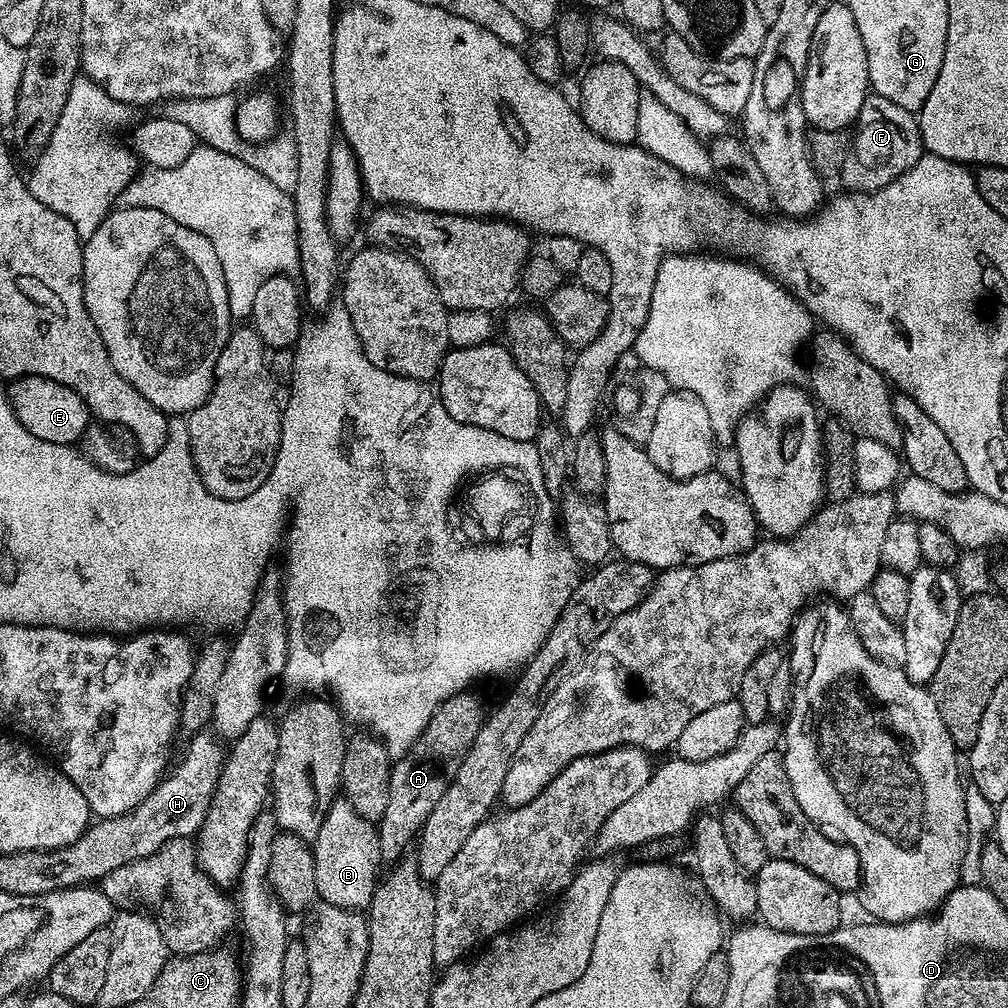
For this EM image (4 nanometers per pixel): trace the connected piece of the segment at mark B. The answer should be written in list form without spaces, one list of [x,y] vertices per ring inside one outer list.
[[[340,798],[328,807],[326,818],[322,818],[322,828],[318,830],[315,840],[311,841],[310,847],[314,858],[317,897],[334,906],[367,909],[378,883],[376,867],[382,864],[377,825],[362,818],[354,806]]]

